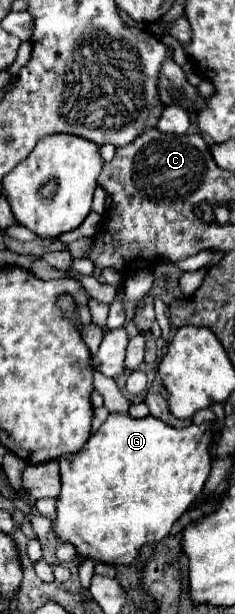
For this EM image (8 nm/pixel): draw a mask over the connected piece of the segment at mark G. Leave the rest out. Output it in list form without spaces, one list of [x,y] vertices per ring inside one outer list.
[[[112,412],[100,430],[88,438],[82,450],[58,458],[62,488],[56,496],[56,538],[62,544],[72,544],[80,562],[92,560],[94,564],[132,564],[142,546],[158,544],[170,534],[172,524],[202,492],[210,474],[210,440],[210,422],[178,430],[154,416],[132,418],[130,414]]]

